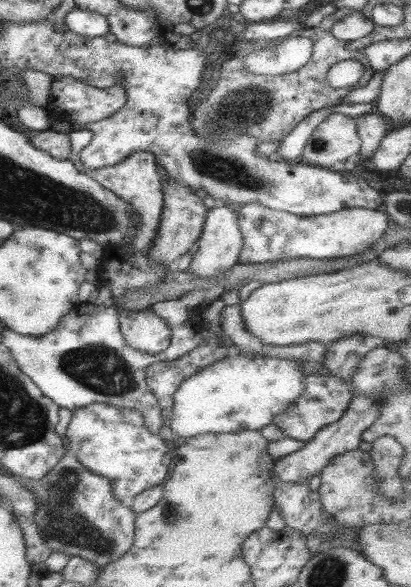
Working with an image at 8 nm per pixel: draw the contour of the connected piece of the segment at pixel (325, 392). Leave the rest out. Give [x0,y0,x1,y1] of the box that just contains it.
[271,376,352,442]

